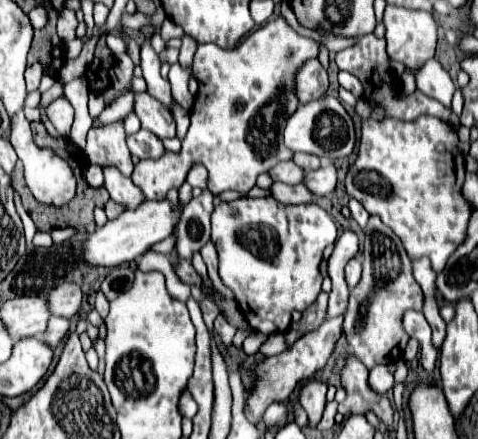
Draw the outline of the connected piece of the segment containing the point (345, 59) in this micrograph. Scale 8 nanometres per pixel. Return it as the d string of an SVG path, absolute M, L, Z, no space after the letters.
M373 33L365 35L365 37L359 37L353 47L347 47L347 49L339 51L335 61L337 61L339 69L349 71L351 75L355 75L363 83L363 99L367 99L375 107L381 107L385 111L385 117L415 121L419 115L433 115L433 117L439 117L439 119L447 121L447 117L451 113L437 99L427 97L419 89L413 91L411 95L403 95L403 91L399 89L399 79L391 69L391 59L387 55L385 38L377 38Z

